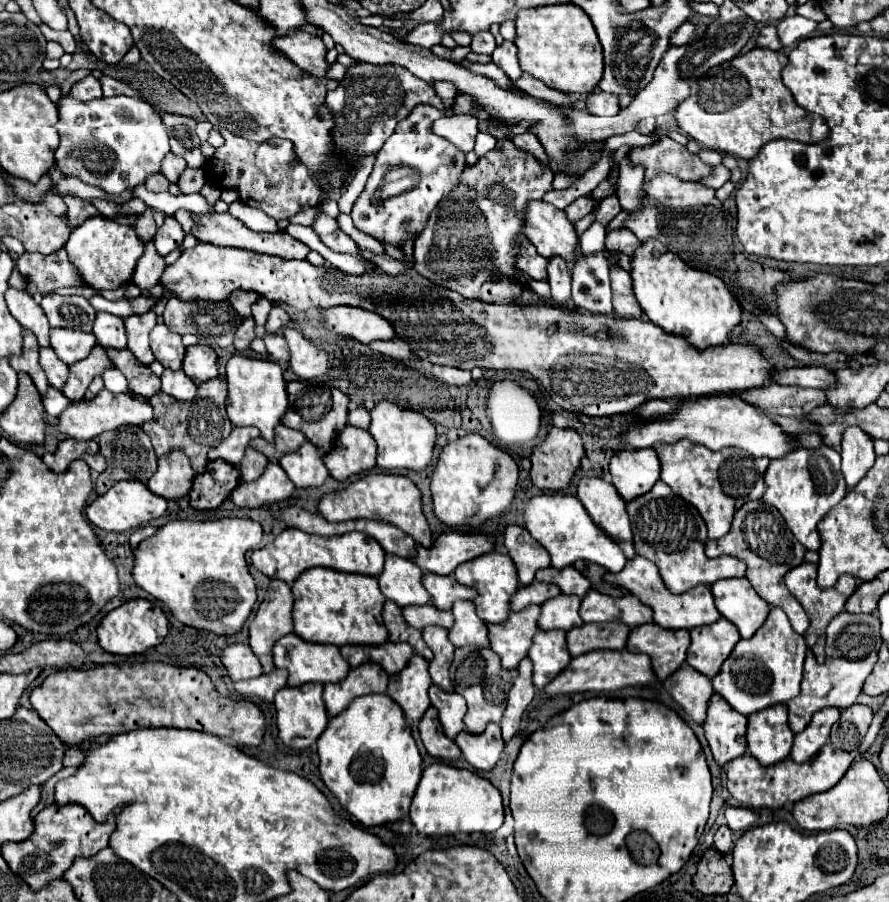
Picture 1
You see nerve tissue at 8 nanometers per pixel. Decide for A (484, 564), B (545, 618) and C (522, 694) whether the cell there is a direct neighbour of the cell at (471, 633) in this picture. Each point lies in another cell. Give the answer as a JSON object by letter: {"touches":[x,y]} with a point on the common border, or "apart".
{"A":{"touches":[476,612]},"B":"apart","C":"apart"}

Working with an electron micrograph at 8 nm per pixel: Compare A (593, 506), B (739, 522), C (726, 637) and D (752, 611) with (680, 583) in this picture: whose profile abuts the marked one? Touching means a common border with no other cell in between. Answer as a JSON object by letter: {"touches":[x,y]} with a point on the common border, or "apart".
{"A":{"touches":[631,529]},"B":{"touches":[725,554]},"C":"apart","D":{"touches":[727,578]}}

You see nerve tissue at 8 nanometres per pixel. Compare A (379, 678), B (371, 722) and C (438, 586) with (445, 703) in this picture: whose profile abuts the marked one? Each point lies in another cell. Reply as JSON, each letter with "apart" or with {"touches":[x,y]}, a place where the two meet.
{"A":"apart","B":"apart","C":"apart"}

